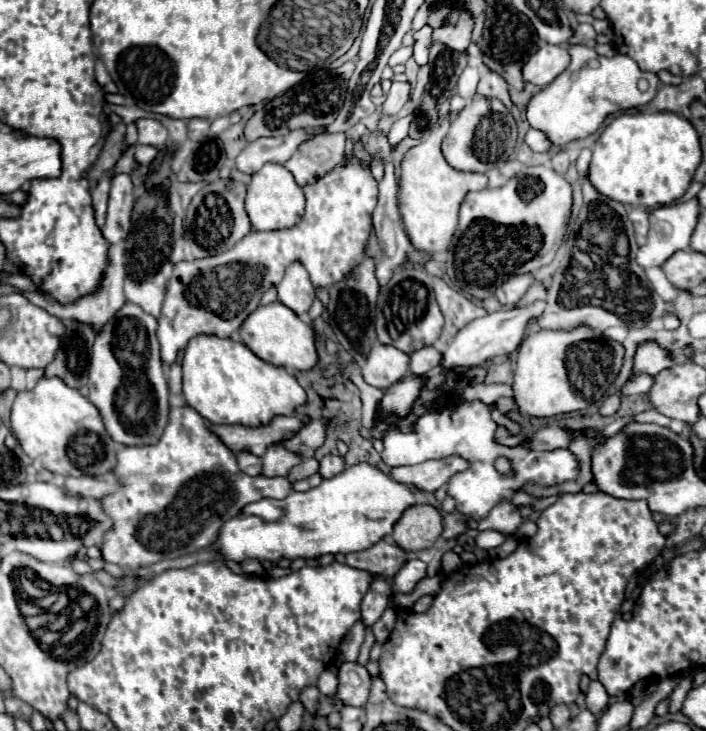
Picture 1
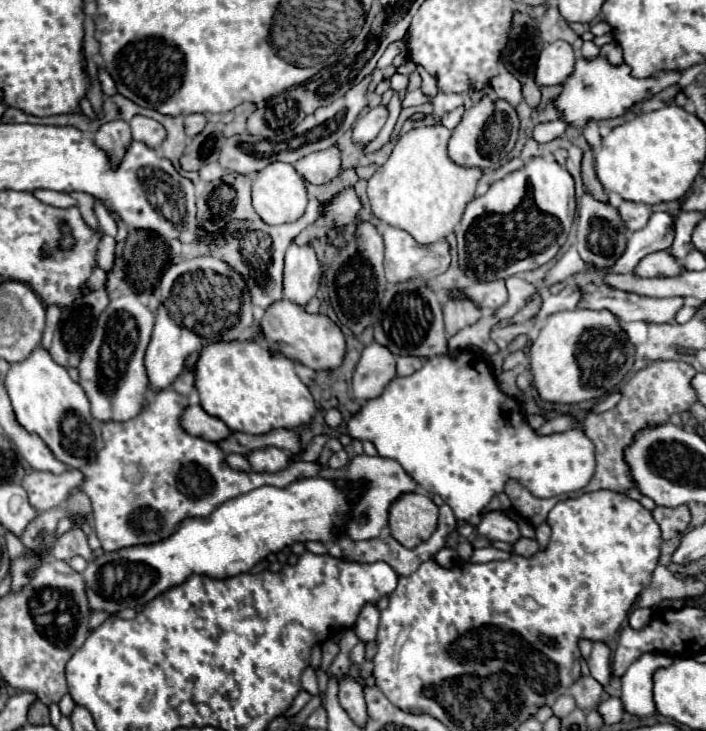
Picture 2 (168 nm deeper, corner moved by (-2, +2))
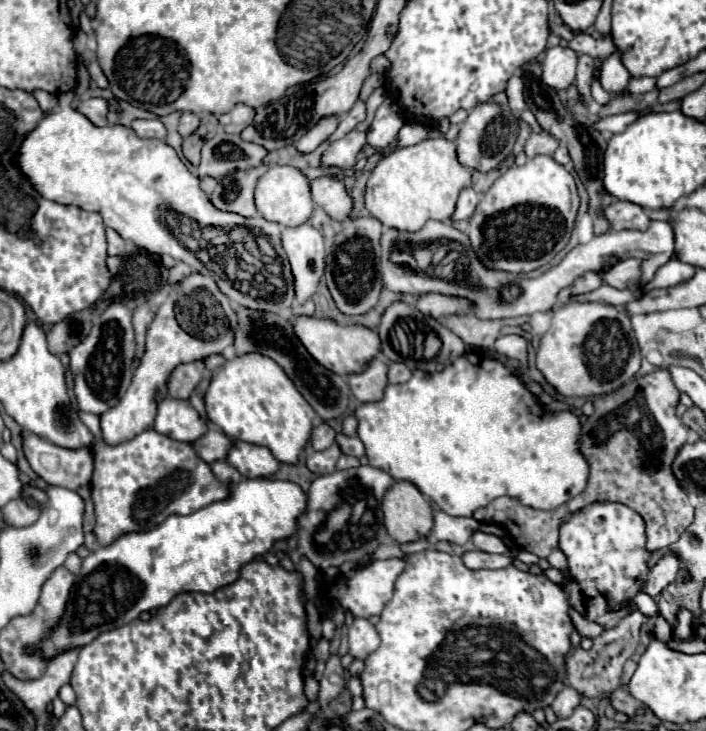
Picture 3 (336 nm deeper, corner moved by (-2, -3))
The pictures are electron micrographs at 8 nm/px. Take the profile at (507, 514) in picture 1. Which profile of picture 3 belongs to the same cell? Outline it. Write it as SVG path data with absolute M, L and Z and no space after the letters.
M476 531L476 533L472 535L472 541L474 541L476 549L480 549L480 551L486 551L486 553L508 553L506 543L504 543L500 537L490 535L490 533Z

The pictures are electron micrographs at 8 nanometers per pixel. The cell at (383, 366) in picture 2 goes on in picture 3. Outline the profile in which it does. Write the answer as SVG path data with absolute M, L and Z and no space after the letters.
M374 357L362 373L352 373L350 375L350 389L352 395L360 403L372 403L372 401L382 401L384 389L388 385L388 365Z

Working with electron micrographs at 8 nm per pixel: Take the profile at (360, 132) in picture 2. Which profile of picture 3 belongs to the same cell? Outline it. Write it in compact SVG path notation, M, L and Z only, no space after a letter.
M350 131L344 139L334 141L328 151L322 155L322 163L326 167L340 167L340 169L348 169L356 163L358 153L364 149L366 145L366 137L368 131Z

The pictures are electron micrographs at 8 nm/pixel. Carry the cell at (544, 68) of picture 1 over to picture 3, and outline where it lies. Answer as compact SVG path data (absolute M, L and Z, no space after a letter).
M550 47L542 61L542 79L552 89L568 89L576 77L578 55L570 47Z

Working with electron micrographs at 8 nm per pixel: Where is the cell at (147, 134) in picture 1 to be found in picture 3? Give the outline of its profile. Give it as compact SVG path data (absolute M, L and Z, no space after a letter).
M136 119L130 125L138 137L146 137L146 139L160 139L164 141L166 137L166 127L158 121L158 119Z

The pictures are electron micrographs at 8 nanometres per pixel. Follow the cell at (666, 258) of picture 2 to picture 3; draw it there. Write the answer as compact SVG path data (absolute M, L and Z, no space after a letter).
M626 259L626 261L616 263L610 271L606 271L604 283L616 289L626 289L626 287L634 287L636 283L640 283L640 277L642 277L642 261Z

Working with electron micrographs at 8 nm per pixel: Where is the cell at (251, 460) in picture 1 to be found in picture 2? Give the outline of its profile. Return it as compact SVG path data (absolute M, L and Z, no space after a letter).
M226 454L226 464L230 464L230 468L240 470L240 472L250 472L252 470L246 456L238 456L238 454Z

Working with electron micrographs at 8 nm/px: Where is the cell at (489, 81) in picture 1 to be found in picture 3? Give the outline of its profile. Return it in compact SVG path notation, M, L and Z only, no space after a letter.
M510 77L508 79L508 85L506 85L506 97L508 97L508 105L514 113L520 113L526 109L526 103L524 103L524 95L522 95L522 79L520 77Z

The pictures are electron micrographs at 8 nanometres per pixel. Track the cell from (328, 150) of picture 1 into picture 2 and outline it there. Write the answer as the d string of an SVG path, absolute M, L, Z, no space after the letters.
M332 146L322 152L312 152L310 156L298 160L294 166L310 184L328 184L340 174L340 150Z

